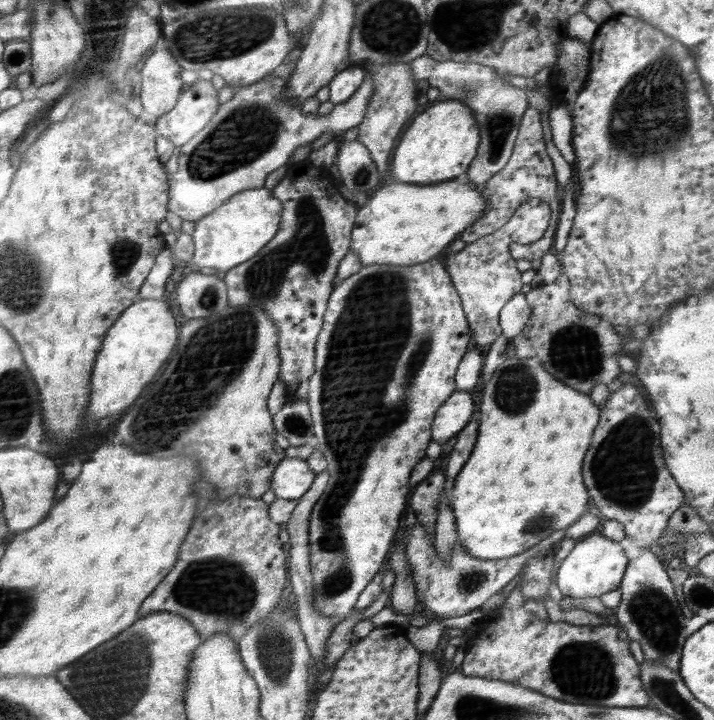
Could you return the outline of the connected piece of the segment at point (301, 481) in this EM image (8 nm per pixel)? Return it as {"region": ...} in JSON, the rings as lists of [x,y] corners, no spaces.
{"region":[[[286,455],[274,471],[272,492],[276,498],[299,499],[308,492],[314,479],[315,472],[310,470],[305,459]]]}

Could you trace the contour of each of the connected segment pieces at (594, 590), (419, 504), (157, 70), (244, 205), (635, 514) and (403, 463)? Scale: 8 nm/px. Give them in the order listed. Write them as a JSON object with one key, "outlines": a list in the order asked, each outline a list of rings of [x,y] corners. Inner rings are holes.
{"outlines":[[[[590,534],[580,539],[564,558],[557,571],[557,585],[565,597],[599,597],[620,586],[624,570],[628,570],[628,558],[619,541],[610,540],[602,534]]],[[[430,473],[415,486],[414,494],[410,497],[411,508],[415,514],[413,518],[417,518],[429,529],[430,536],[434,536],[436,532],[438,506],[444,484],[446,484],[444,474]]],[[[166,48],[156,49],[144,62],[140,98],[143,114],[153,122],[174,108],[186,88],[180,77],[182,69]]],[[[266,187],[239,192],[222,203],[206,220],[197,220],[192,234],[194,253],[190,264],[225,273],[253,258],[278,232],[283,204]]],[[[624,384],[609,396],[602,409],[602,428],[594,436],[594,448],[585,460],[585,485],[594,496],[594,506],[608,520],[616,520],[624,525],[625,535],[630,536],[636,546],[646,547],[665,534],[667,523],[676,508],[685,502],[685,493],[676,478],[668,472],[662,448],[660,448],[660,422],[656,412],[648,406],[648,398],[642,388],[634,384]]],[[[441,258],[430,260],[426,263],[411,266],[393,266],[392,264],[376,264],[360,268],[356,274],[336,283],[336,289],[330,295],[328,310],[325,312],[324,326],[317,338],[316,346],[316,370],[308,380],[307,400],[312,416],[312,428],[315,437],[315,446],[322,452],[327,460],[327,470],[330,478],[322,496],[316,501],[312,508],[312,517],[308,523],[308,543],[312,549],[313,583],[316,589],[316,607],[322,615],[334,617],[338,622],[349,618],[354,611],[354,605],[362,590],[370,584],[370,580],[388,556],[390,544],[396,534],[396,526],[400,520],[400,514],[406,504],[406,496],[410,492],[410,475],[412,469],[426,457],[426,449],[433,440],[432,428],[438,410],[450,395],[456,391],[455,375],[462,356],[468,352],[470,340],[470,328],[466,324],[464,306],[461,304],[460,293],[453,284],[449,272],[440,262]]]]}

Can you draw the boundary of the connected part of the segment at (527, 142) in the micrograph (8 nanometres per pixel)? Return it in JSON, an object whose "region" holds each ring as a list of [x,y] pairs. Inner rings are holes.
{"region":[[[530,107],[521,119],[520,134],[517,135],[516,149],[512,158],[506,163],[504,170],[497,172],[485,185],[483,191],[487,201],[487,210],[482,219],[474,223],[462,235],[462,242],[476,243],[486,234],[492,234],[510,220],[520,204],[530,198],[539,198],[551,210],[548,228],[544,236],[533,244],[513,244],[510,251],[513,260],[532,261],[542,259],[547,252],[555,254],[555,244],[558,244],[558,228],[562,228],[562,208],[566,208],[566,196],[563,195],[563,186],[558,183],[558,164],[554,164],[554,156],[550,156],[550,140],[546,140],[546,117],[542,111]]]}

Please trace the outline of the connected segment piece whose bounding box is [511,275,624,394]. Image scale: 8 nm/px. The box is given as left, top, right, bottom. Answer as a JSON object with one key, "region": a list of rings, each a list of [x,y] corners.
{"region":[[[561,275],[553,284],[533,288],[525,294],[533,316],[526,322],[522,334],[511,341],[516,357],[538,358],[556,380],[589,394],[598,384],[610,384],[622,372],[618,365],[617,352],[623,349],[622,335],[619,336],[607,320],[582,312],[569,302],[570,284]]]}

